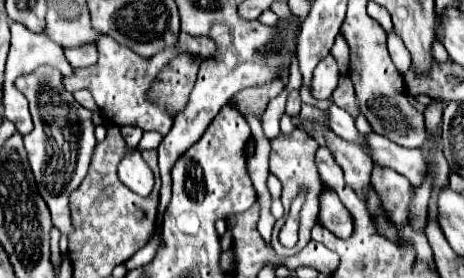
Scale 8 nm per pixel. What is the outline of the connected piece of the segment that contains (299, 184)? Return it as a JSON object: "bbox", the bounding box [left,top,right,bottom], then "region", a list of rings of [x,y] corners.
{"bbox":[269,127,321,257],"region":[[[299,127],[291,133],[279,133],[275,139],[271,139],[271,155],[269,155],[269,169],[271,173],[275,173],[279,177],[279,181],[283,183],[283,193],[281,193],[281,201],[283,205],[291,205],[291,199],[297,197],[301,191],[305,191],[305,203],[303,203],[303,209],[301,209],[301,223],[299,223],[299,241],[293,249],[287,249],[279,243],[277,239],[277,229],[275,227],[275,233],[273,233],[273,249],[277,255],[281,257],[287,257],[287,255],[295,255],[299,253],[309,241],[311,241],[311,229],[315,225],[315,217],[317,217],[317,197],[321,192],[321,181],[319,181],[319,173],[317,173],[317,167],[315,167],[315,151],[319,149],[317,141],[311,139],[307,133],[303,133]]]}

